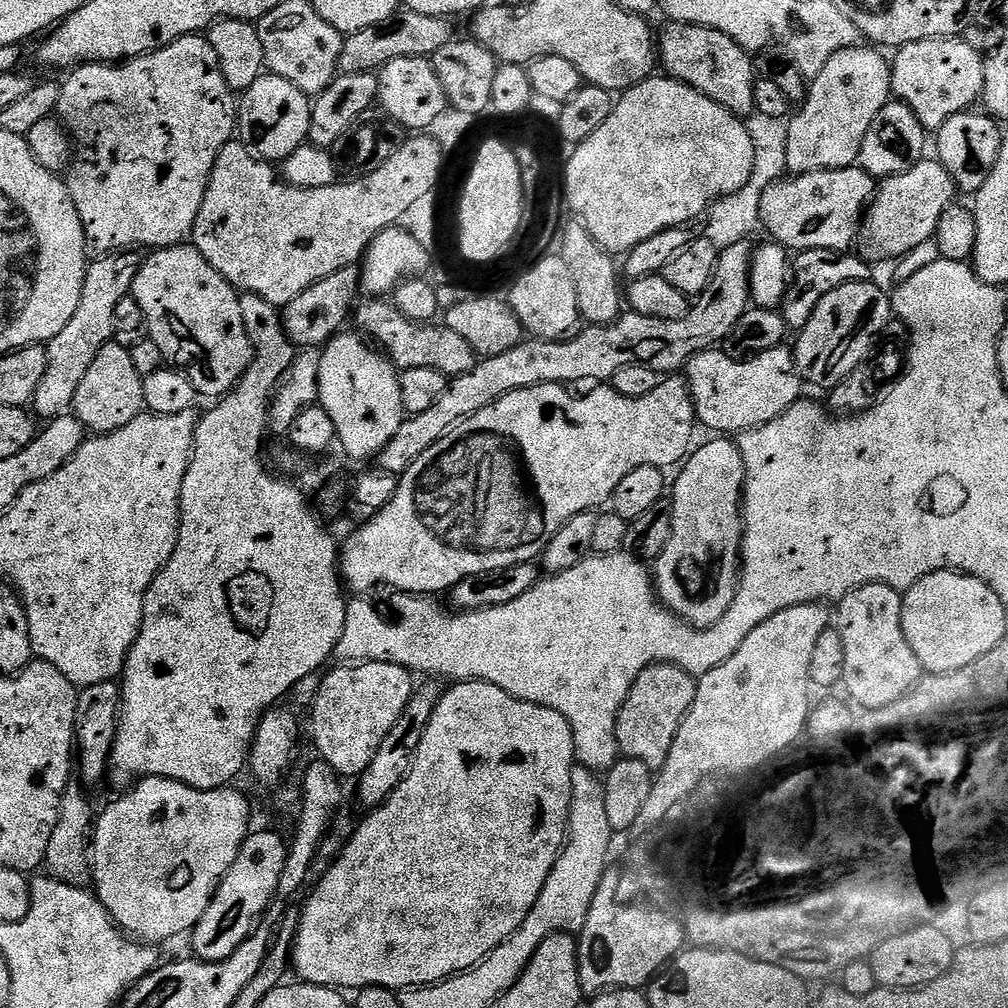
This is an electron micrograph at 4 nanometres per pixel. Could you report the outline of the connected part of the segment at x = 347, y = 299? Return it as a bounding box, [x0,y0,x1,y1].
[282,266,362,350]

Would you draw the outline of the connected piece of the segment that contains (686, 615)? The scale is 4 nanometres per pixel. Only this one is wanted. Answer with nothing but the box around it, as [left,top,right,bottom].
[654,438,744,628]

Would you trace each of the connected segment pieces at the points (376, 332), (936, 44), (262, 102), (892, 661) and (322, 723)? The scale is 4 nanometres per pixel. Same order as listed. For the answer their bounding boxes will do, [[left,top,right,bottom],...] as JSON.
[[354,299,478,378],[891,38,984,130],[238,74,313,162],[834,584,922,710],[312,662,413,778]]

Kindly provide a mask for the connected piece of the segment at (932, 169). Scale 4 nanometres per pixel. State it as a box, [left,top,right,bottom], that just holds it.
[862,158,958,261]

